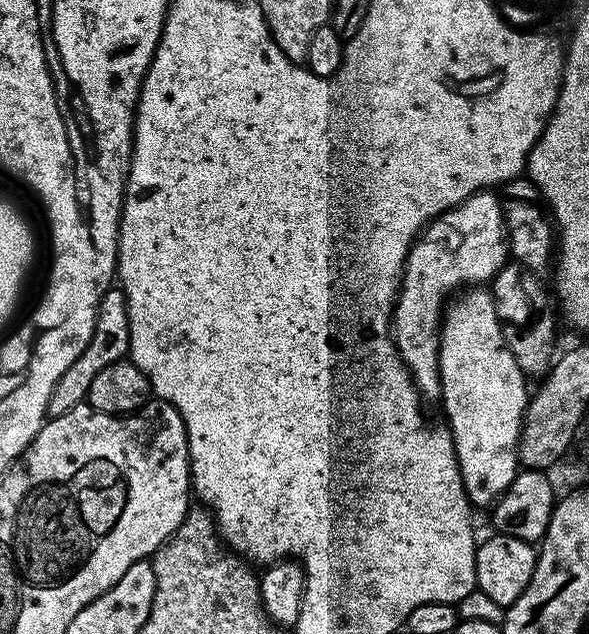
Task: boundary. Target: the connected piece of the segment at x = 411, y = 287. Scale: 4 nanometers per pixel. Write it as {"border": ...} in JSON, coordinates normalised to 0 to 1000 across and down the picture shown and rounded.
{"border":[[[835,301],[806,304],[783,323],[733,344],[693,391],[686,438],[666,487],[662,524],[674,557],[722,628],[740,629],[747,623],[747,508],[771,459],[834,445],[864,410],[856,323],[839,306]]]}

